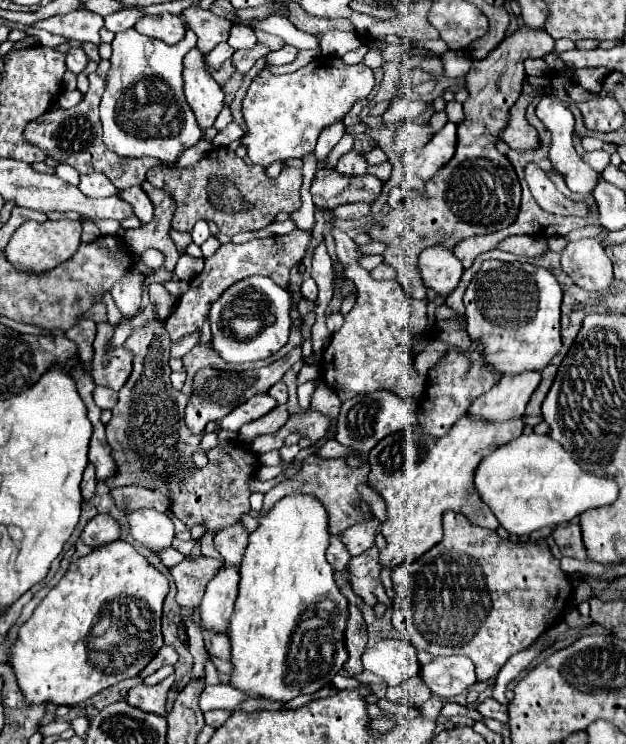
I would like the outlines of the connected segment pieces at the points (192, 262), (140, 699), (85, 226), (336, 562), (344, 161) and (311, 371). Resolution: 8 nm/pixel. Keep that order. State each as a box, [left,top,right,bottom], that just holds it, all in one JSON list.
[[175,255,205,281],[127,675,175,715],[81,221,100,243],[327,535,349,569],[337,149,369,175],[297,363,321,385]]

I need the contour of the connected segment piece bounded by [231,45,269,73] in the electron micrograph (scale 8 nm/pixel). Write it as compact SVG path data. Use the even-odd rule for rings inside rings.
M253 47L253 49L241 49L241 51L235 51L233 53L233 57L231 57L231 61L233 61L233 67L235 67L235 71L239 71L239 73L247 73L251 67L253 67L253 63L261 57L261 55L267 55L269 53L269 49L267 47Z

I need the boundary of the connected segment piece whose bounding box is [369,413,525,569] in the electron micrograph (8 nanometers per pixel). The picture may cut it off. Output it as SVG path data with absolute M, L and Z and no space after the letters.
M467 413L445 437L431 437L421 431L397 431L381 439L377 447L369 451L369 487L375 489L387 505L387 523L381 527L387 547L379 555L381 565L395 569L401 563L413 563L435 547L443 537L441 515L447 509L463 513L473 525L497 529L497 517L475 491L473 473L483 457L499 445L519 437L523 427L525 421L521 417L497 423Z

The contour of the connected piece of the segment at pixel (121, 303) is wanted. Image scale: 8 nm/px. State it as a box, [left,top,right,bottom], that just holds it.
[111,269,143,319]

